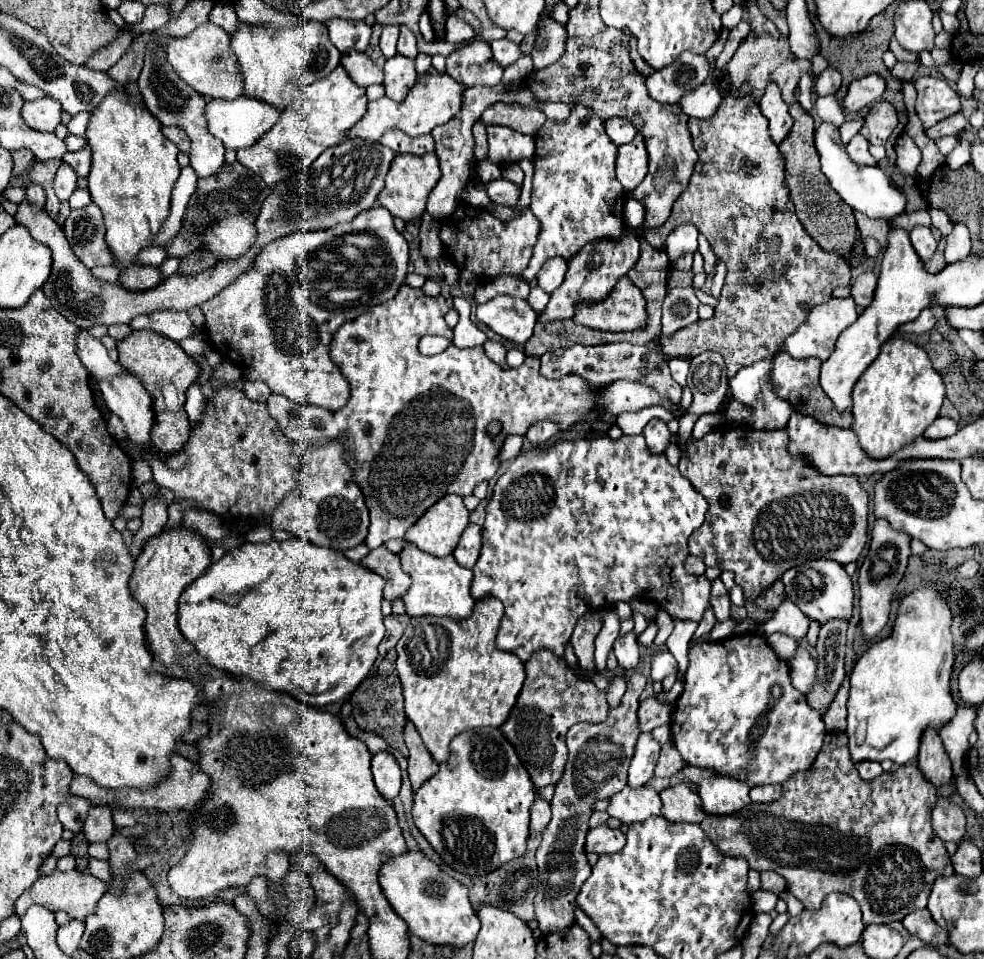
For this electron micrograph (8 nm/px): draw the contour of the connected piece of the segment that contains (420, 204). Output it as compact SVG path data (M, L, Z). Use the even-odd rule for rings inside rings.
M429 152L425 156L397 154L393 160L393 166L385 178L385 188L379 192L379 204L385 206L393 216L399 216L407 222L419 220L425 212L427 196L435 188L439 178L441 178L441 168L439 168L435 152Z

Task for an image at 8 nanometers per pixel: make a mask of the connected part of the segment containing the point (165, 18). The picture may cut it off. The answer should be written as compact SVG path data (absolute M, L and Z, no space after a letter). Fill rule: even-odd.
M149 6L147 12L145 12L143 22L139 22L137 26L131 26L131 30L133 30L135 34L151 32L153 28L159 30L159 28L163 28L169 20L171 20L171 16L169 16L169 6Z

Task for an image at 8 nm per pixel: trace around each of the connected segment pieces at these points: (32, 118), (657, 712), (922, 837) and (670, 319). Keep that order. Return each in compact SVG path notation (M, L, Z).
M45 96L41 100L25 102L21 116L25 124L39 132L53 132L61 124L61 106L57 100Z
M655 696L645 698L639 706L639 730L651 732L657 726L665 726L671 722L673 706L659 702Z
M829 732L825 746L817 756L813 768L793 774L783 784L783 796L773 804L749 804L741 814L713 816L701 808L699 794L687 784L675 784L661 792L663 818L669 822L699 824L709 838L725 854L741 854L757 872L773 870L787 880L787 892L805 904L807 910L819 910L829 892L845 892L853 896L863 912L865 924L889 924L903 920L905 914L927 908L931 884L937 876L955 874L949 868L949 854L945 844L931 828L931 810L937 800L937 790L925 780L915 764L899 766L883 772L875 780L861 780L853 762L849 762L847 738L843 732Z
M671 288L663 300L661 314L661 334L659 338L671 338L677 330L697 322L699 300L693 294L693 288Z

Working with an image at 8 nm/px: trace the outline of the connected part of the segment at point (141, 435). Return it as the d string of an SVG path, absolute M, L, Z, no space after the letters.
M123 370L111 380L101 380L101 394L107 408L125 422L129 440L137 448L149 450L153 402L141 380L135 374Z

